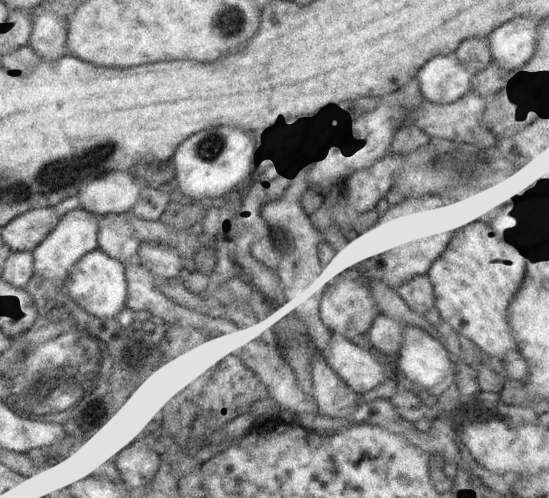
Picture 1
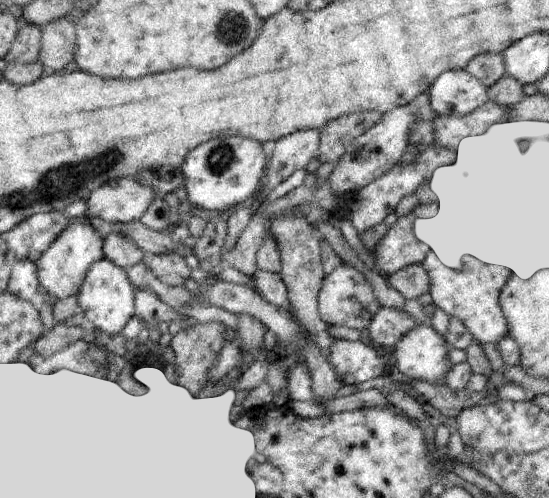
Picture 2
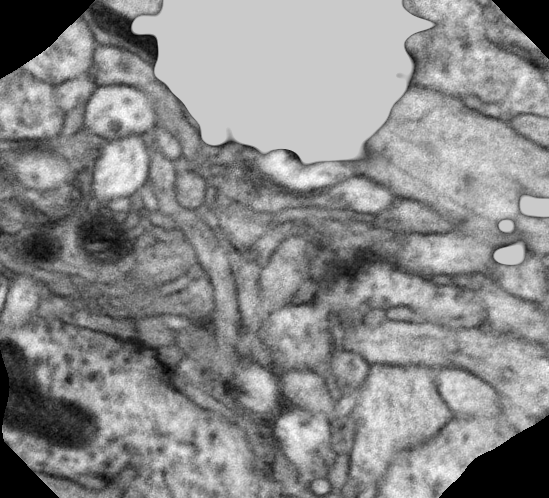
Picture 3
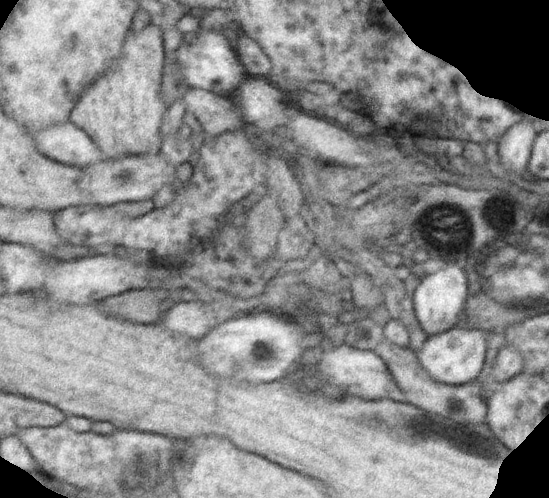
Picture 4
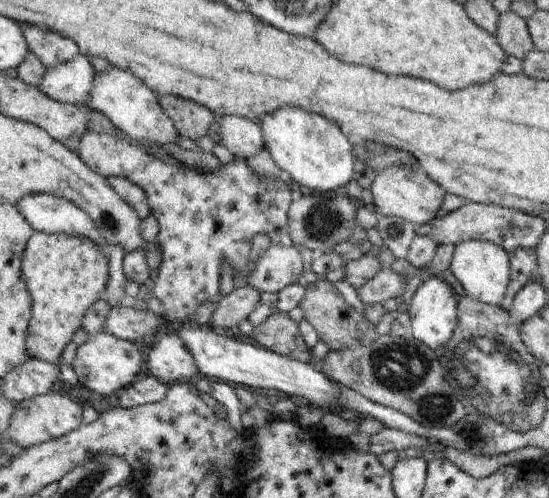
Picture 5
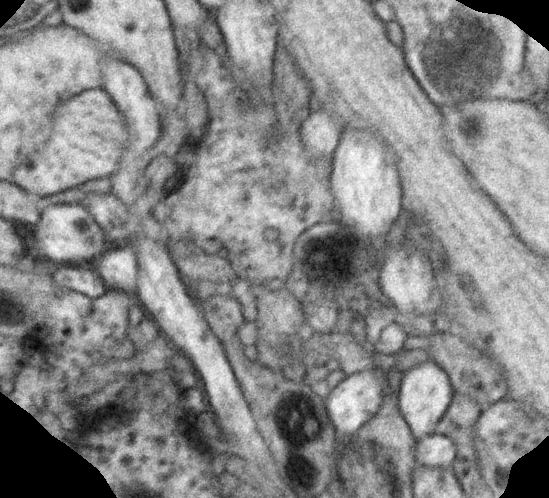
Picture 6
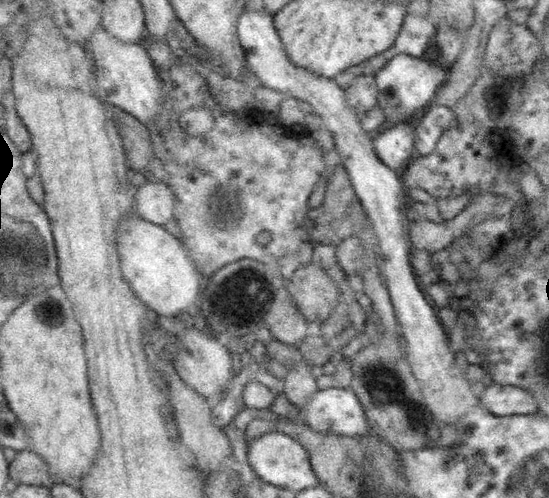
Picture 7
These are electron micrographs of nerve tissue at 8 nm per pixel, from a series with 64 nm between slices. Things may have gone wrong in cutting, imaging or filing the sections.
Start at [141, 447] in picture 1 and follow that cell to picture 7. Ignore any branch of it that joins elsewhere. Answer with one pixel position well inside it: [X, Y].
[502, 400]

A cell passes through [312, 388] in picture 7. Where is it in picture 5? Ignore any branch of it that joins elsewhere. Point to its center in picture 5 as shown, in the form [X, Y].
[387, 285]

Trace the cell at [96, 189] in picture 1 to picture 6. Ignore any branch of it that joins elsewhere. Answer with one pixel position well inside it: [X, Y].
[408, 284]

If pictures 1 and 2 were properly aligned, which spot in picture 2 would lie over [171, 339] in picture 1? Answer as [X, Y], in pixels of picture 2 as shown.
[177, 349]

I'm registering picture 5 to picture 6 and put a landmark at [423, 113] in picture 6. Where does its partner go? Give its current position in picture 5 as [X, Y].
[306, 50]

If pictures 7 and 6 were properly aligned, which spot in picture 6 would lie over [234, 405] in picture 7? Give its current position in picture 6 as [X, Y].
[415, 325]

